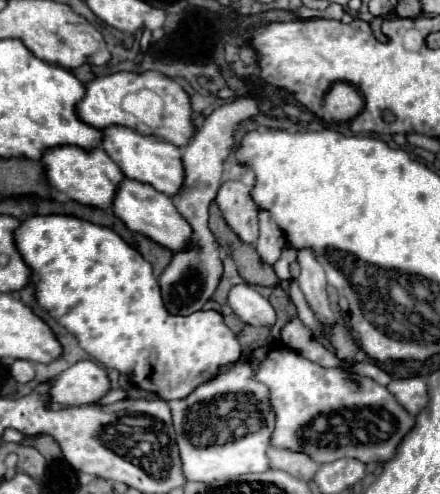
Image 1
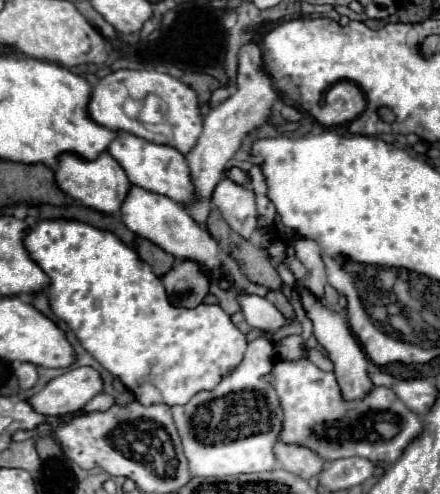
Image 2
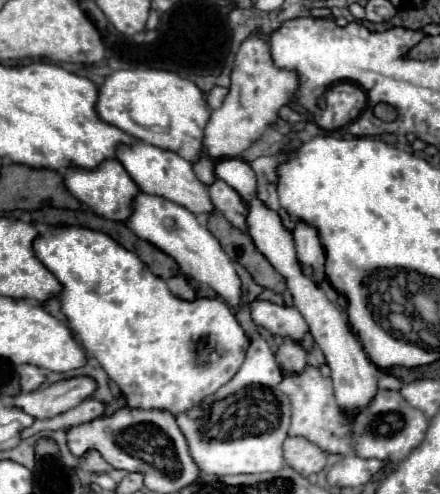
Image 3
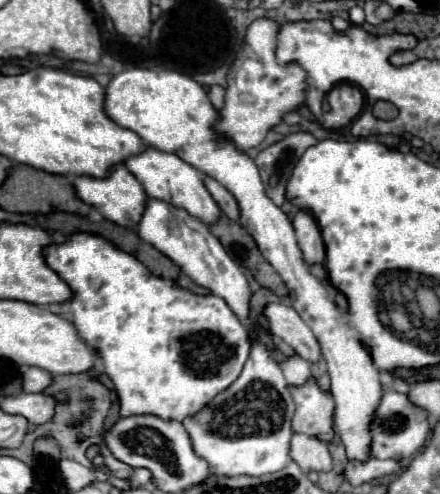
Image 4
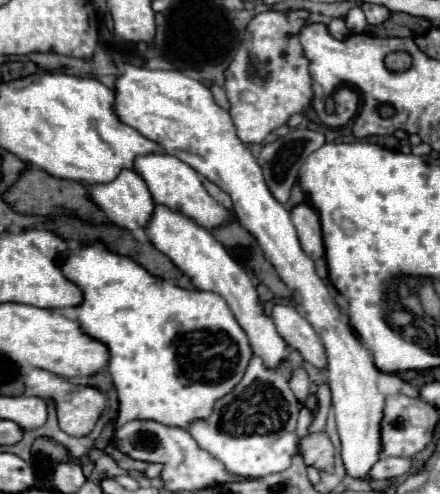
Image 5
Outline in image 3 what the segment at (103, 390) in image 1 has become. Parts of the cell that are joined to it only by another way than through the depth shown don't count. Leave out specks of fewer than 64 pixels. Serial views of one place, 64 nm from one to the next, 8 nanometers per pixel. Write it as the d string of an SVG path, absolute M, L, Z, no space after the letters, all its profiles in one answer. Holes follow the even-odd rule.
M72 376L64 378L48 388L18 394L14 398L14 406L22 408L34 418L52 418L70 408L76 408L86 398L90 398L96 390L96 380L90 376Z

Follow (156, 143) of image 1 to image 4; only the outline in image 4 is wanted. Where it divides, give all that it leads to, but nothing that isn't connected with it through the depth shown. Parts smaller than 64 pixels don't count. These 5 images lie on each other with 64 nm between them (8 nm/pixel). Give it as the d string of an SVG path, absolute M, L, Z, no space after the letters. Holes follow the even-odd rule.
M150 146L150 148L144 148L140 154L128 156L124 160L124 166L140 180L140 184L144 186L144 192L150 198L158 198L158 200L164 200L164 202L168 202L172 206L184 208L186 212L190 212L192 216L196 216L204 224L212 224L214 220L218 220L220 208L212 200L208 190L204 188L200 172L196 168L192 168L190 164L186 164L184 160L180 160L176 154L160 152L160 150Z

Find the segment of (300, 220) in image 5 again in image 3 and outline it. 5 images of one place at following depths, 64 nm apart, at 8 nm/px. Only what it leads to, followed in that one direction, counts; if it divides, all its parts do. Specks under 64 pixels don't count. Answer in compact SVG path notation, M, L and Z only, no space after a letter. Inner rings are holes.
M296 224L294 228L294 246L296 256L302 264L312 266L316 284L324 282L324 246L314 228L306 224Z

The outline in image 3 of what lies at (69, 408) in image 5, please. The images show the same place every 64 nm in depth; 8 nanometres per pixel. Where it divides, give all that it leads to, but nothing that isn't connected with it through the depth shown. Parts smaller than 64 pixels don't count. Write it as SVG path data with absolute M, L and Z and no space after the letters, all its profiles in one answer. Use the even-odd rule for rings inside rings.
M22 364L22 366L16 366L16 372L20 376L22 392L32 392L32 390L40 388L40 384L44 382L44 372L38 366Z

